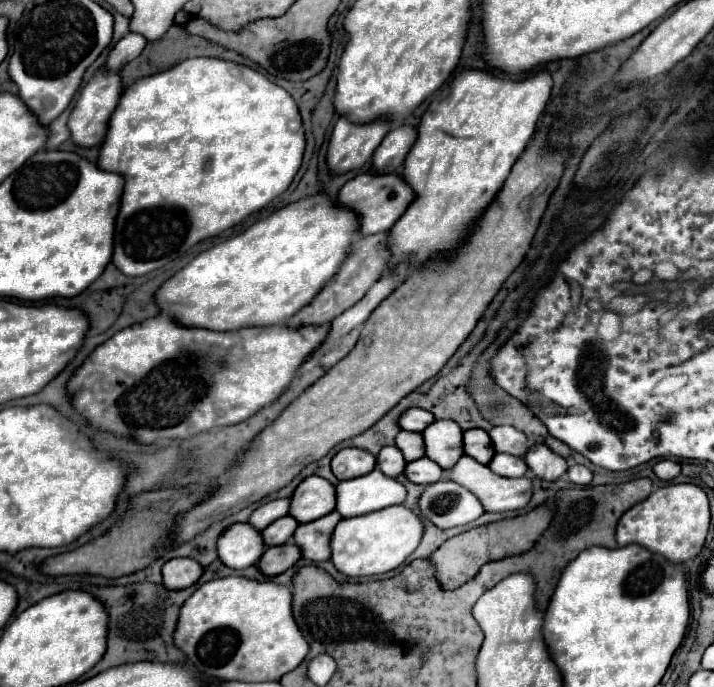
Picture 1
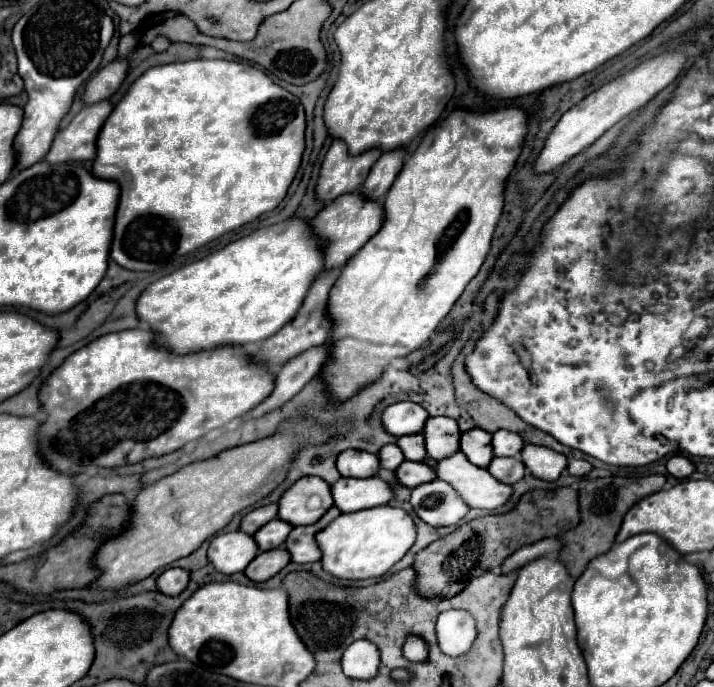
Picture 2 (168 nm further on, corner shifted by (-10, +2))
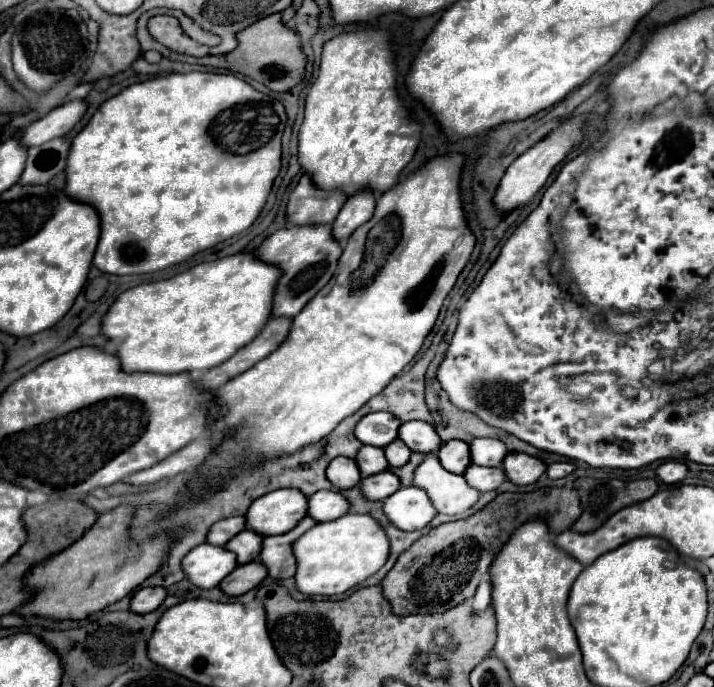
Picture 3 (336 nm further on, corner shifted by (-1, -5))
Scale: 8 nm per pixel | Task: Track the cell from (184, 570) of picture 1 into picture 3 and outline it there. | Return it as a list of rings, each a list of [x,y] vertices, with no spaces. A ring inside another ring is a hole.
[[[144,587],[144,589],[136,591],[136,595],[132,597],[130,609],[138,611],[138,613],[150,613],[158,605],[162,605],[164,599],[166,599],[166,589],[164,587]]]

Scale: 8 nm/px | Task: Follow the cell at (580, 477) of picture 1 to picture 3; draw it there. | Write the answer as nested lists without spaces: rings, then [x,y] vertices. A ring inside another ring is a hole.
[[[552,463],[552,465],[548,467],[546,475],[548,475],[550,479],[562,479],[562,477],[570,475],[574,469],[576,469],[574,463]]]

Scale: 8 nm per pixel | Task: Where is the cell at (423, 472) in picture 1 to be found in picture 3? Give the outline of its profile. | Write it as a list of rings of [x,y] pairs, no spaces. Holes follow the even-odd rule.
[[[382,471],[374,477],[366,477],[362,481],[362,493],[364,497],[378,501],[378,499],[386,499],[392,493],[396,493],[400,489],[400,477],[394,475],[392,471]]]

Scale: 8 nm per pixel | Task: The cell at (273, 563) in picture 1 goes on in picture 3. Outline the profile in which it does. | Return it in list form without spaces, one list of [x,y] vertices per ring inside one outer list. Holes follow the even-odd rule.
[[[252,561],[246,565],[238,565],[222,583],[220,589],[226,595],[242,595],[254,587],[258,587],[268,575],[268,569],[260,561]]]

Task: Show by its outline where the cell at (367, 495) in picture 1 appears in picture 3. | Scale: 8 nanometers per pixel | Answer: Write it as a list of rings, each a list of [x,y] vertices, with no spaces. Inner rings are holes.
[[[336,489],[318,491],[308,497],[308,515],[314,517],[318,523],[334,521],[334,519],[346,515],[348,509],[350,509],[348,499]]]

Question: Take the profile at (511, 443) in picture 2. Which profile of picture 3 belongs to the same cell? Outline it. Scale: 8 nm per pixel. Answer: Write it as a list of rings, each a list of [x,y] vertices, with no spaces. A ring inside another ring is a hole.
[[[474,439],[470,443],[472,463],[486,465],[486,467],[502,467],[502,459],[506,457],[508,449],[500,439]]]

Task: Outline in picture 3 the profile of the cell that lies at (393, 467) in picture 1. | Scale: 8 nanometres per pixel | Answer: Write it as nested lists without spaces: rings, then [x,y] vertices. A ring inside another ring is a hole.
[[[364,445],[358,451],[356,463],[362,471],[362,475],[376,475],[388,469],[388,461],[384,457],[384,451],[380,447],[372,447],[372,445]]]

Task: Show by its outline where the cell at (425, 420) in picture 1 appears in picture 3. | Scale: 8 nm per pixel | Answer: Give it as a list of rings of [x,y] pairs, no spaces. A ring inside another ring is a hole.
[[[382,411],[382,413],[370,413],[360,419],[356,427],[356,437],[364,445],[374,445],[374,447],[386,447],[394,439],[398,439],[398,427],[402,425],[400,419],[394,415]]]

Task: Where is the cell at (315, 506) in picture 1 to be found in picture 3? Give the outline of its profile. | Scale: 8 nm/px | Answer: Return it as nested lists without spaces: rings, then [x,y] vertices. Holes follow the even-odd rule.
[[[276,489],[256,499],[246,513],[248,529],[260,535],[292,531],[308,515],[308,497],[298,489]]]

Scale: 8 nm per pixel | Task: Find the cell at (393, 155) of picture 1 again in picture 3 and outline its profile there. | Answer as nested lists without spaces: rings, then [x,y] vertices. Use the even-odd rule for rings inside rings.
[[[368,189],[356,191],[350,199],[346,199],[344,207],[340,209],[338,217],[332,223],[334,237],[338,241],[344,241],[356,227],[360,227],[362,223],[372,219],[374,207],[376,207],[376,195],[374,193],[370,193]]]

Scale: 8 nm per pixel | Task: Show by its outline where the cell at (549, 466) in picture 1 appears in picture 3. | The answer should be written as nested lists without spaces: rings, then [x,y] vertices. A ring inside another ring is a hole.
[[[508,453],[502,467],[514,485],[532,485],[546,473],[546,463],[526,453]]]

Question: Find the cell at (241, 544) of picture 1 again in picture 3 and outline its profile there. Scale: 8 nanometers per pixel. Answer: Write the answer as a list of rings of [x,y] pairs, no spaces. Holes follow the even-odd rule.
[[[202,543],[190,551],[182,559],[182,567],[186,569],[186,577],[202,589],[218,587],[224,577],[228,577],[236,569],[238,561],[232,551],[226,547],[216,547],[210,543]]]

